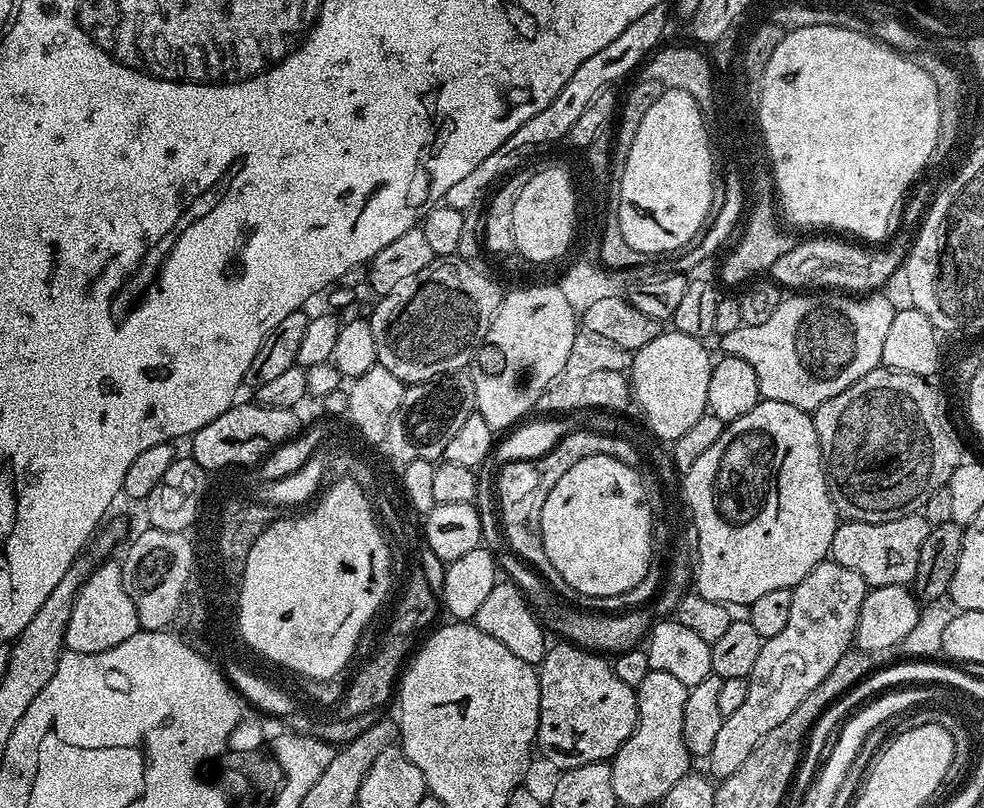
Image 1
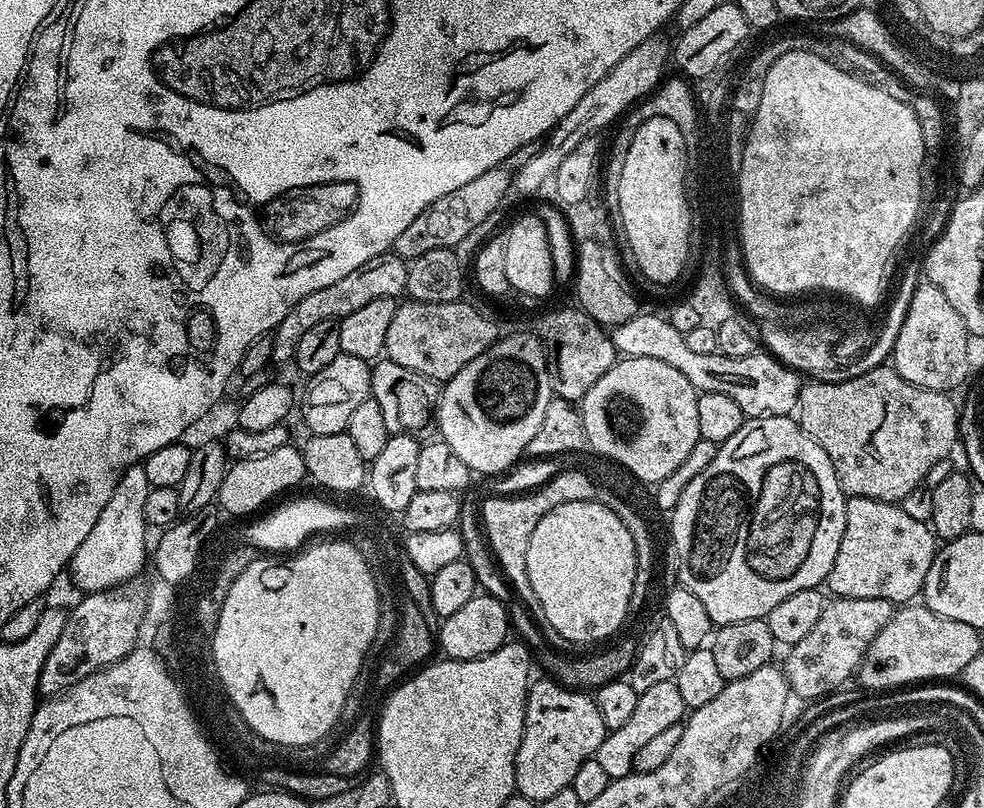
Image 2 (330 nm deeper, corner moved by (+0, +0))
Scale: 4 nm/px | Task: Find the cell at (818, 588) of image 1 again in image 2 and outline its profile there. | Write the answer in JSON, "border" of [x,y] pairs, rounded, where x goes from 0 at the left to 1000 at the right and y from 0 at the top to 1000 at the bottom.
{"border":[[[856,740],[842,741],[835,761],[815,795],[800,803],[801,813],[795,818],[797,837],[801,840],[804,860],[810,868],[829,869],[832,861],[840,863],[848,847],[867,840],[871,835],[875,817],[882,807],[888,790],[909,759],[909,750],[900,740]]]}

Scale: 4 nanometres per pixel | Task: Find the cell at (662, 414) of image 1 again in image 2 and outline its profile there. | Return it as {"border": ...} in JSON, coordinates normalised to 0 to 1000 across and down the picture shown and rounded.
{"border":[[[669,443],[627,444],[626,452],[587,498],[598,554],[607,566],[632,575],[658,601],[681,587],[709,547],[709,486],[695,464]]]}

